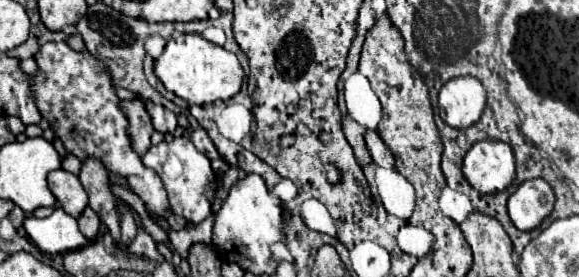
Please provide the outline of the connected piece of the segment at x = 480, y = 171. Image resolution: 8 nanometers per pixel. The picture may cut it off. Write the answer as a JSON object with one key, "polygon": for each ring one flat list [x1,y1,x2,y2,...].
{"polygon":[[475,142,463,158,463,176,481,194,505,190,515,178,515,156,507,142]]}

